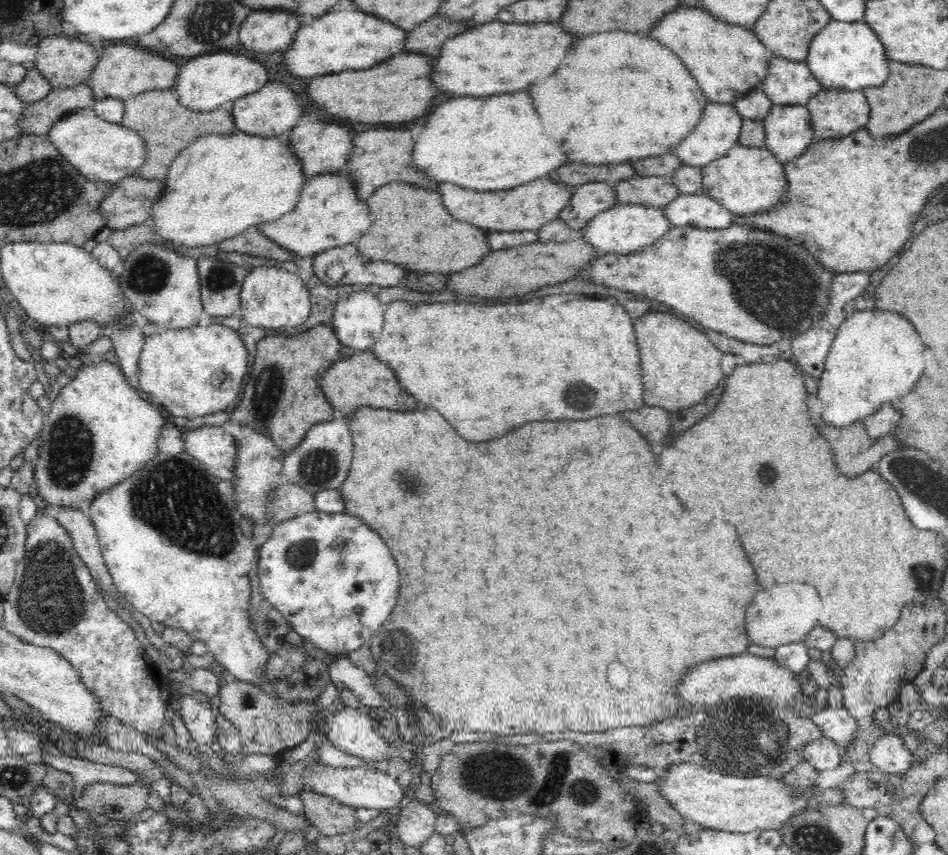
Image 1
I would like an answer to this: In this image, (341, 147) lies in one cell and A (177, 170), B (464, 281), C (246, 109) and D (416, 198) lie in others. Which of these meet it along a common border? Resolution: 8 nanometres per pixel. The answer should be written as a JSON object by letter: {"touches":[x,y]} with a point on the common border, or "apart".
{"A":{"touches":[294,158]},"B":"apart","C":{"touches":[291,127]},"D":"apart"}

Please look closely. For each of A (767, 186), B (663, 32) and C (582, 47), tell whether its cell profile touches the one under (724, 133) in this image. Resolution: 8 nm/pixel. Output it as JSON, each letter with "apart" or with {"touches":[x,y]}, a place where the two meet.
{"A":{"touches":[720,156]},"B":{"touches":[721,102]},"C":{"touches":[693,126]}}

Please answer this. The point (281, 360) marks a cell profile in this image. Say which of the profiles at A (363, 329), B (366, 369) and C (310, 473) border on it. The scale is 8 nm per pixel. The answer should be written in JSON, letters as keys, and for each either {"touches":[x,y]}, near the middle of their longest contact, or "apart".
{"A":{"touches":[336,336]},"B":{"touches":[323,392]},"C":{"touches":[307,431]}}

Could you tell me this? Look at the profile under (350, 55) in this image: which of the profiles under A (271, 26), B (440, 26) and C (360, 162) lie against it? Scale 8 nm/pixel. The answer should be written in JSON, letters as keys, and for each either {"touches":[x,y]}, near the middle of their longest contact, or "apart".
{"A":{"touches":[292,40]},"B":{"touches":[403,41]},"C":"apart"}

